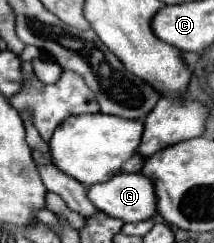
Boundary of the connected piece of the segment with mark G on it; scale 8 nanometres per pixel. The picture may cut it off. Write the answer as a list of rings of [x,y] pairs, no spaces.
[[[119,173],[105,183],[95,183],[87,189],[87,197],[99,211],[124,223],[151,219],[157,213],[153,183],[141,173]]]

